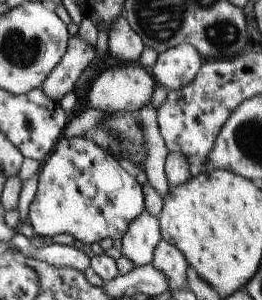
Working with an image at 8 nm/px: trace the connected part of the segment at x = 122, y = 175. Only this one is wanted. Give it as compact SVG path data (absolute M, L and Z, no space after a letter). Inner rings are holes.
M60 137L38 171L37 190L27 218L34 233L42 238L67 233L76 244L86 245L102 243L105 237L121 239L130 221L145 209L134 171L118 163L89 138Z

